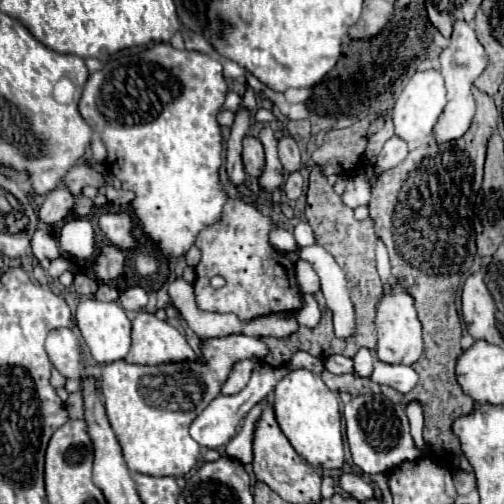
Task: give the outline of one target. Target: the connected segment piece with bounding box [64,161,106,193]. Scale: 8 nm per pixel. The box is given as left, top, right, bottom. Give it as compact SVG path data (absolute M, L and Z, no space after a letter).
M82 161L82 163L78 163L78 165L74 165L70 169L70 173L66 175L64 183L66 183L66 187L70 187L72 193L78 193L86 185L94 185L94 187L106 185L106 179L90 163Z

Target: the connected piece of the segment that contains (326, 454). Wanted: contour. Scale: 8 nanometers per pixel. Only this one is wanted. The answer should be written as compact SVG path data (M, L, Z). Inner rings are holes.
M296 369L278 383L274 389L274 415L288 437L296 453L306 459L312 467L322 469L342 469L344 465L344 445L342 445L342 419L338 393L330 391L318 373Z

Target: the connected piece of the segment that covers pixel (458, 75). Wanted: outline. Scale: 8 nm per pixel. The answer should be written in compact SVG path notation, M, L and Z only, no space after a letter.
M456 21L454 23L454 33L450 37L450 45L440 53L440 71L444 75L444 83L446 83L446 107L442 111L442 115L438 117L438 123L434 125L432 131L432 141L434 143L444 143L444 141L454 141L460 139L474 117L474 95L472 95L472 85L476 81L476 77L486 69L488 65L488 57L484 47L480 45L480 41L476 39L476 33L472 29L470 23L466 21Z

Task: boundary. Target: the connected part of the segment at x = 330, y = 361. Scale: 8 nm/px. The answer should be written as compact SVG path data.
M328 357L324 363L326 363L326 369L330 373L336 373L336 375L354 373L354 367L352 367L352 359L350 357Z

